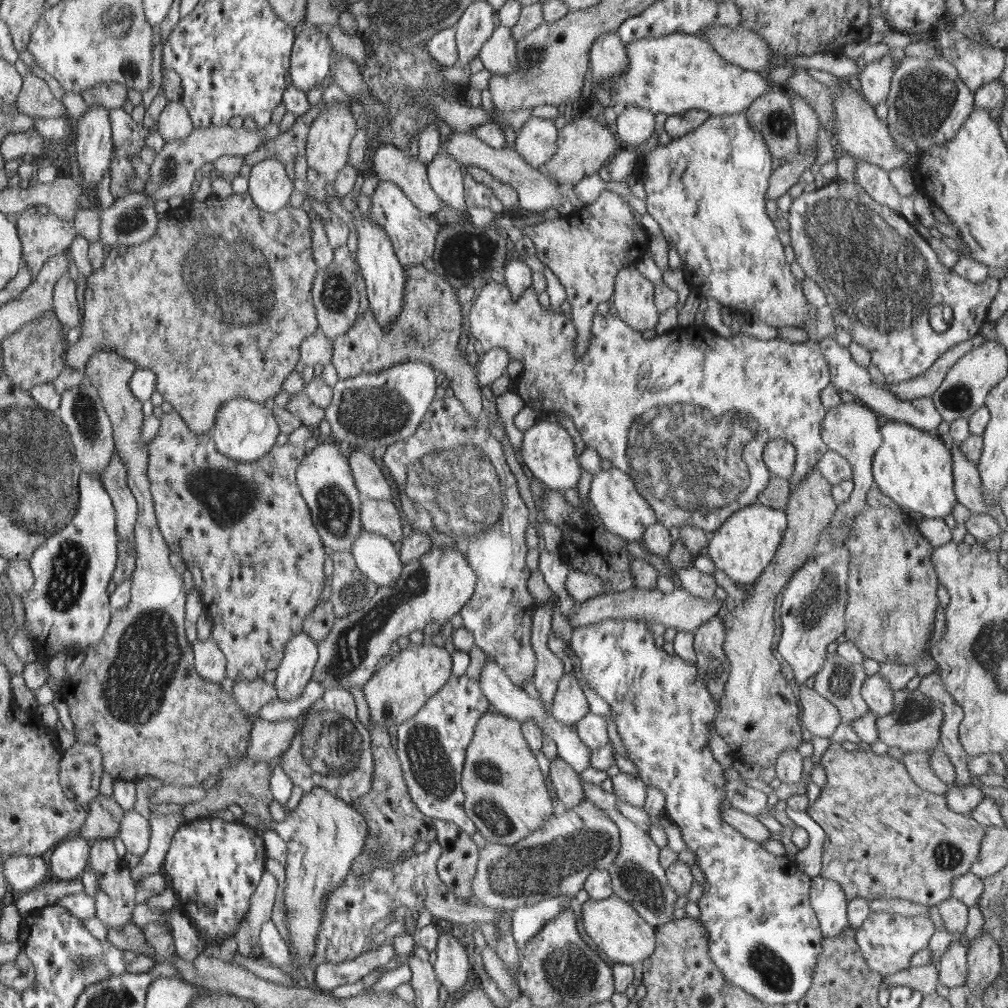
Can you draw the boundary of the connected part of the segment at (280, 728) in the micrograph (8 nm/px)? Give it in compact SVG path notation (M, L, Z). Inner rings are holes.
M257 718L252 722L251 736L244 758L251 763L270 762L290 745L295 734L294 719L268 721Z

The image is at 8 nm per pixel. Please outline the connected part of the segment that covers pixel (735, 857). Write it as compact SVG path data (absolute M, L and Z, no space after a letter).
M603 619L599 622L585 625L584 627L572 629L568 647L579 659L579 670L583 675L585 684L609 705L612 721L615 723L621 744L625 748L625 754L629 761L637 767L637 777L644 786L653 786L653 789L657 789L663 793L663 797L665 797L665 804L663 804L664 813L667 813L667 818L672 824L679 827L681 839L687 845L686 849L695 856L696 864L704 878L701 898L697 900L697 907L699 907L699 917L697 920L701 921L703 928L707 932L708 955L715 968L731 985L738 986L739 989L745 990L751 997L757 997L759 1001L766 1002L766 1004L784 1005L789 1004L789 1002L797 1002L805 996L811 984L814 966L820 953L820 940L822 938L819 921L817 921L814 911L809 905L811 879L797 868L793 858L769 854L767 850L761 848L760 843L755 843L744 838L743 835L737 833L737 830L733 830L731 826L725 824L726 822L724 820L721 820L721 802L726 799L723 785L725 785L726 781L723 779L723 768L715 761L711 753L711 748L709 747L709 732L711 732L714 716L718 712L718 704L713 700L705 683L698 680L698 665L696 662L695 666L693 666L691 663L680 659L680 656L675 652L668 654L661 647L655 646L653 640L653 635L651 635L647 627L645 628L645 634L643 634L643 626L637 624L637 622L631 622L631 620L625 620L623 622L619 619Z

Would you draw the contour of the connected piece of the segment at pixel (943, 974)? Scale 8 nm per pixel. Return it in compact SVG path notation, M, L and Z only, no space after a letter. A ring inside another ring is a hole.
M950 942L938 961L938 983L947 988L963 985L966 966L966 948L961 943Z

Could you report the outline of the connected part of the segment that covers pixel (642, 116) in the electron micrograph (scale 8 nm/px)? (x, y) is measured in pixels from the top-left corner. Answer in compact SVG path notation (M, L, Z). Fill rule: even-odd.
M628 105L617 109L615 130L624 147L634 148L645 142L655 130L654 114L648 110Z

